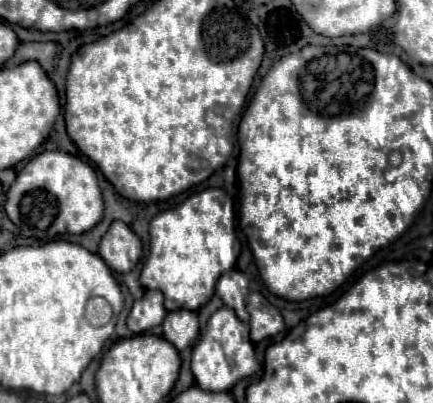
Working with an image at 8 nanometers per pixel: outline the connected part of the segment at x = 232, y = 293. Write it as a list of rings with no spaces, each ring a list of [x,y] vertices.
[[[231,269],[227,271],[219,281],[215,293],[223,299],[223,303],[237,313],[237,317],[243,323],[249,323],[249,313],[245,309],[247,303],[247,293],[249,293],[249,279],[239,271]]]

